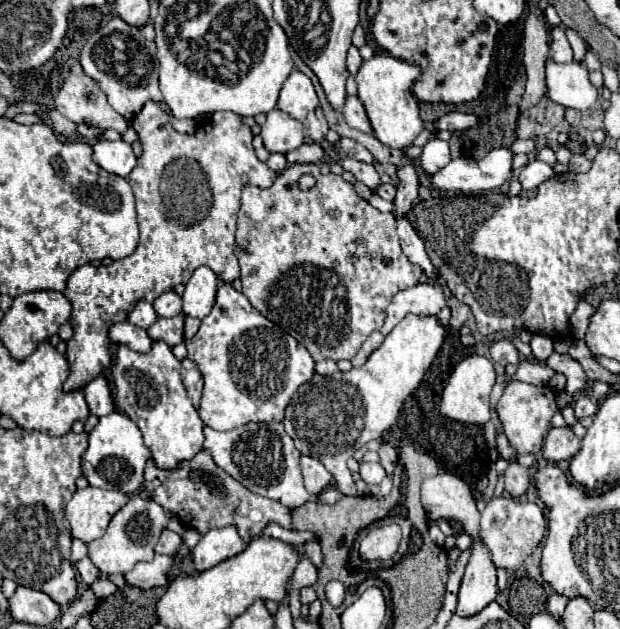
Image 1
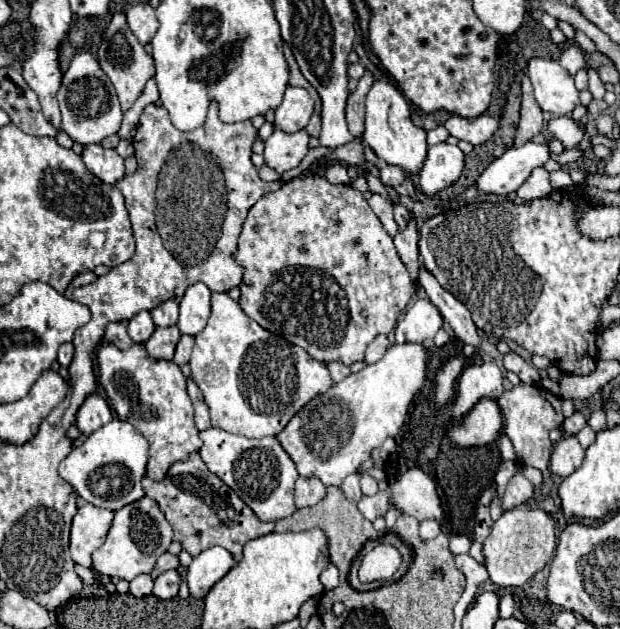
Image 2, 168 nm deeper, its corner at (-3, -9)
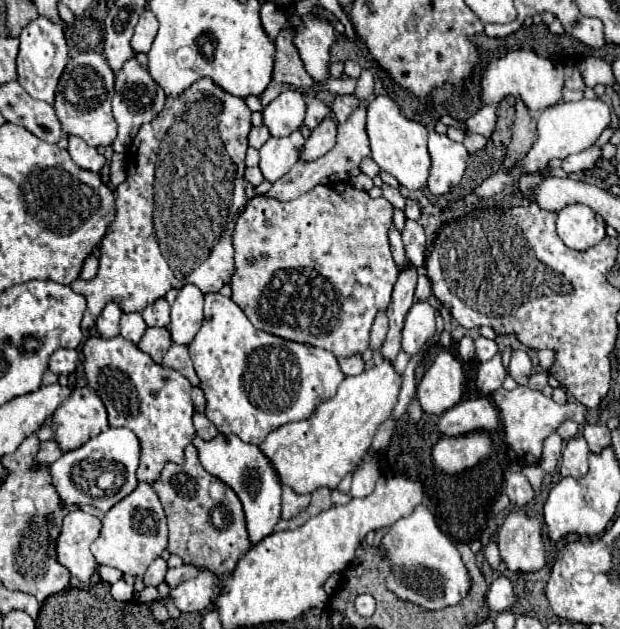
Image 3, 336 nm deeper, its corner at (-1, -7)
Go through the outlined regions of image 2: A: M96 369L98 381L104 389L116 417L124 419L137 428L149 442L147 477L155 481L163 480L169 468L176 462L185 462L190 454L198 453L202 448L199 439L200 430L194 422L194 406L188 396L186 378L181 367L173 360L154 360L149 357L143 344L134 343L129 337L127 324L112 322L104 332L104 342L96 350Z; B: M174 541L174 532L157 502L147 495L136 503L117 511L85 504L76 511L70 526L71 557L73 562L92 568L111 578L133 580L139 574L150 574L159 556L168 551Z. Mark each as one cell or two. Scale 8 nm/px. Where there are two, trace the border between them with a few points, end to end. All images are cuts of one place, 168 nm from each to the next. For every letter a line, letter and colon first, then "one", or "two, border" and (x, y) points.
A: two, border (104, 342), (113, 343), (120, 349), (127, 349), (134, 343)
B: two, border (115, 511), (104, 541), (91, 555), (91, 567)

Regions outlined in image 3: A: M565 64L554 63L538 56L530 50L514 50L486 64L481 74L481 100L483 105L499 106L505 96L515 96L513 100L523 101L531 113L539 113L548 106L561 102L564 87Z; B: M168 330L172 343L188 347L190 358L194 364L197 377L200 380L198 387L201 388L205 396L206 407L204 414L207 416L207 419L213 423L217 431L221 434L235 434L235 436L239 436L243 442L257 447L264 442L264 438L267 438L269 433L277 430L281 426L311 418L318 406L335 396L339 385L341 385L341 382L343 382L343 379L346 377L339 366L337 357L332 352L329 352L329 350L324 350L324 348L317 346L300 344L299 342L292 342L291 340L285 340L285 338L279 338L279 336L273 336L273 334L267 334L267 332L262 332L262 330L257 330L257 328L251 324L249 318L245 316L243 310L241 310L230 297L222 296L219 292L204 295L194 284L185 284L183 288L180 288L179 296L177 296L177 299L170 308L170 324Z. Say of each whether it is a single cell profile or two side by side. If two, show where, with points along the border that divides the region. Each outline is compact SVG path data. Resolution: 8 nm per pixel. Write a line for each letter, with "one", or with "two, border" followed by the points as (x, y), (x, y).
A: one
B: two, border (204, 295), (201, 325), (188, 346)

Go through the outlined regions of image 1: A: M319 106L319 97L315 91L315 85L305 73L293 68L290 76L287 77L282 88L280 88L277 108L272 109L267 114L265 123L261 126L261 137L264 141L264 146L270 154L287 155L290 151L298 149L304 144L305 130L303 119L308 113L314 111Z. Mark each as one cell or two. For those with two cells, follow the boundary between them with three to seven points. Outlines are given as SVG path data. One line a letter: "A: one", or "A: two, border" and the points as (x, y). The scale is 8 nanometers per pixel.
A: two, border (276, 108), (294, 118), (298, 118), (302, 122)

